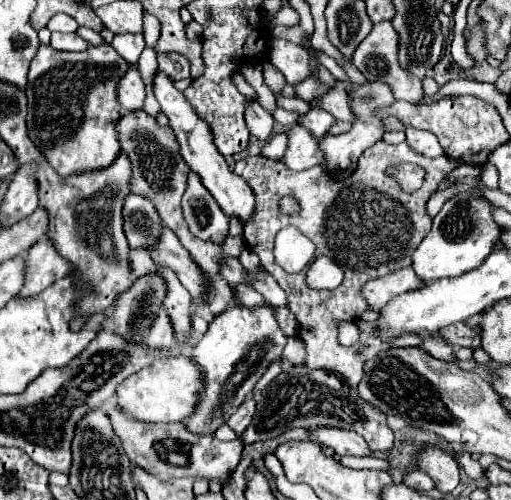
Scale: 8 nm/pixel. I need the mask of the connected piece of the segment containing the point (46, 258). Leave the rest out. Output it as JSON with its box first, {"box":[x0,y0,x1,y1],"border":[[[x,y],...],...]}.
{"box":[19,237,75,297],"border":[[[49,237],[37,241],[27,253],[27,265],[25,265],[27,279],[19,295],[21,297],[37,295],[53,281],[71,275],[73,271],[75,271],[73,263],[65,261],[61,253],[57,253],[57,247],[53,245],[53,241],[49,241]]]}

